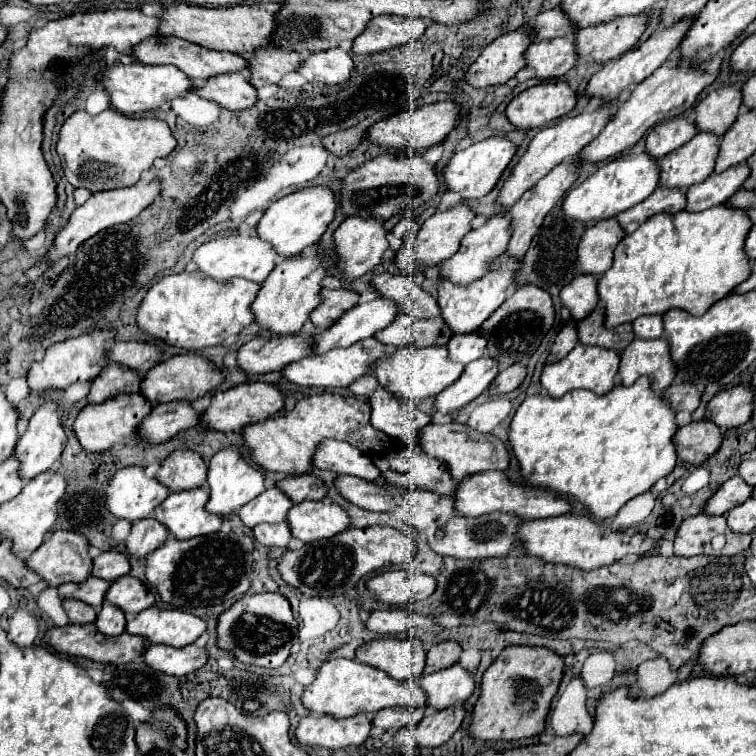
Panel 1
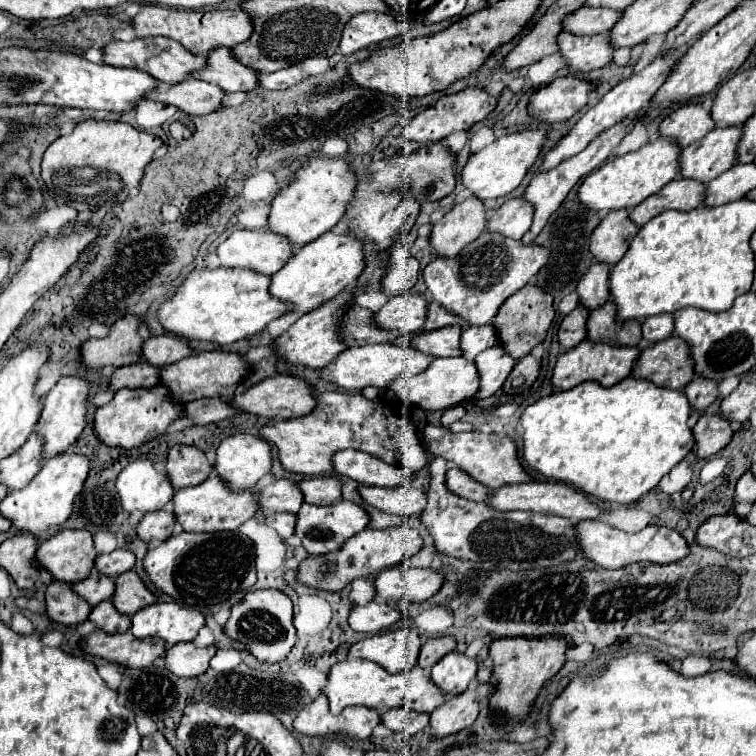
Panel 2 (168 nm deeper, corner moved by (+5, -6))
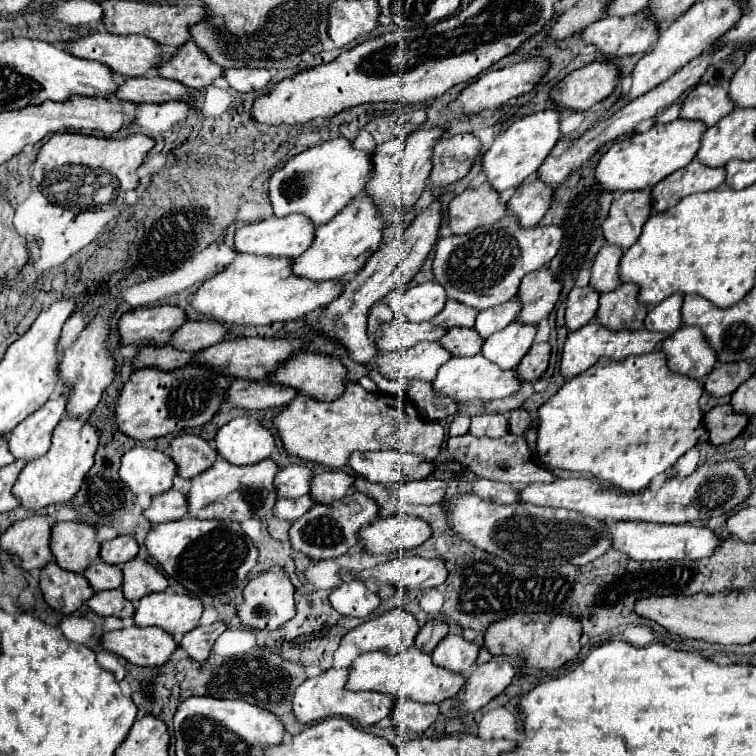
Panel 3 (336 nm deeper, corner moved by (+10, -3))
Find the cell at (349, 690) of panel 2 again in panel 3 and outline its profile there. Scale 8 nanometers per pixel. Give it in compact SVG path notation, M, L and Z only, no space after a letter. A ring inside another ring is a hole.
M414 645L398 655L386 653L362 653L358 655L348 673L346 689L348 691L378 691L390 697L406 697L416 703L442 703L448 697L454 697L464 685L464 675L454 675L442 667L434 667L430 655L418 651Z

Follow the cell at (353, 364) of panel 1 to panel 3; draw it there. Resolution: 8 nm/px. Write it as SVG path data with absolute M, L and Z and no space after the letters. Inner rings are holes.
M422 341L410 349L386 351L376 355L366 367L376 369L386 379L420 379L432 381L440 363L446 363L452 355L440 345Z

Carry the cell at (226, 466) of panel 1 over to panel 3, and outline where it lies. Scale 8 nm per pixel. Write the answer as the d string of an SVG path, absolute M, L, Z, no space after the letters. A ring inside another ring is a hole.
M238 417L216 433L216 451L232 465L254 465L274 451L272 433L254 417Z

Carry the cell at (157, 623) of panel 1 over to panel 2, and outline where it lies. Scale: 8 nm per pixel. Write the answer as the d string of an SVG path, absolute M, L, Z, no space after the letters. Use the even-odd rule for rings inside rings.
M157 602L141 608L131 618L131 632L135 638L157 636L167 644L191 642L201 626L205 616L198 608L183 608L175 602Z

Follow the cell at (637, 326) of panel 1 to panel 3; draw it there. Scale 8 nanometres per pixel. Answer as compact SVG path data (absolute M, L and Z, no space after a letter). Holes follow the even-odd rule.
M674 295L674 299L666 299L666 303L658 303L658 307L650 309L644 327L648 331L660 331L660 333L674 333L680 325L680 307L682 307L682 295Z

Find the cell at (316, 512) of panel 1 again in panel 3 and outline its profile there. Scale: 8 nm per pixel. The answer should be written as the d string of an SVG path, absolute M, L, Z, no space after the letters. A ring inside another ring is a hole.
M350 493L330 505L314 505L306 515L302 515L302 519L294 521L290 527L290 543L310 559L336 559L358 543L358 529L374 519L378 519L378 505L374 499L362 493Z

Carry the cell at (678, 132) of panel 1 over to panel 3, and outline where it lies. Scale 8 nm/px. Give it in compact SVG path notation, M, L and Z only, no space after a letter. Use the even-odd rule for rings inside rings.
M696 85L688 91L688 95L682 101L680 119L702 121L706 127L712 127L732 109L734 105L728 99L726 89L712 85Z

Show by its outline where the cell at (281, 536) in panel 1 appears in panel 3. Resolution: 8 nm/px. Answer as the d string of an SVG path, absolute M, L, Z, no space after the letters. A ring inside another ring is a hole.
M310 495L298 497L298 499L294 499L294 501L290 501L290 499L278 499L276 505L274 505L274 517L284 519L284 521L296 521L296 519L300 519L312 505L314 505L314 501L310 499Z

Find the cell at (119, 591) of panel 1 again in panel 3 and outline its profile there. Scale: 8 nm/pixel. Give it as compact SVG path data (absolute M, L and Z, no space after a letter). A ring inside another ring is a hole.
M132 559L130 563L122 565L122 593L128 601L132 601L134 605L148 593L158 593L164 591L168 587L166 577L156 571L150 563L142 561L142 559Z

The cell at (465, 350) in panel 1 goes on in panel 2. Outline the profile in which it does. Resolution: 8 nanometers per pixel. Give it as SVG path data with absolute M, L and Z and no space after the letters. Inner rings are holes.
M489 322L487 326L469 326L463 330L463 336L461 336L461 350L463 350L463 356L473 360L479 352L495 346L499 340L497 340L497 334L495 334L495 326L493 322Z

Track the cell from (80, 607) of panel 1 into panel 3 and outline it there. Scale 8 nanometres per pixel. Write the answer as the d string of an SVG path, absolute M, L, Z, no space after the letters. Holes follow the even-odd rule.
M54 561L40 571L40 589L44 601L62 615L72 615L76 609L88 601L94 591L80 573L70 573L60 569Z

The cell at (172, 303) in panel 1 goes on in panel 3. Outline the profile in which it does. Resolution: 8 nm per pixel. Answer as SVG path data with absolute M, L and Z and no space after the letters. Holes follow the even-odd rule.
M236 255L226 269L218 271L200 285L200 289L192 295L190 305L200 315L224 325L258 327L276 321L294 321L306 313L312 313L336 297L340 289L340 281L310 283L308 279L298 279L292 275L292 261L288 259Z

